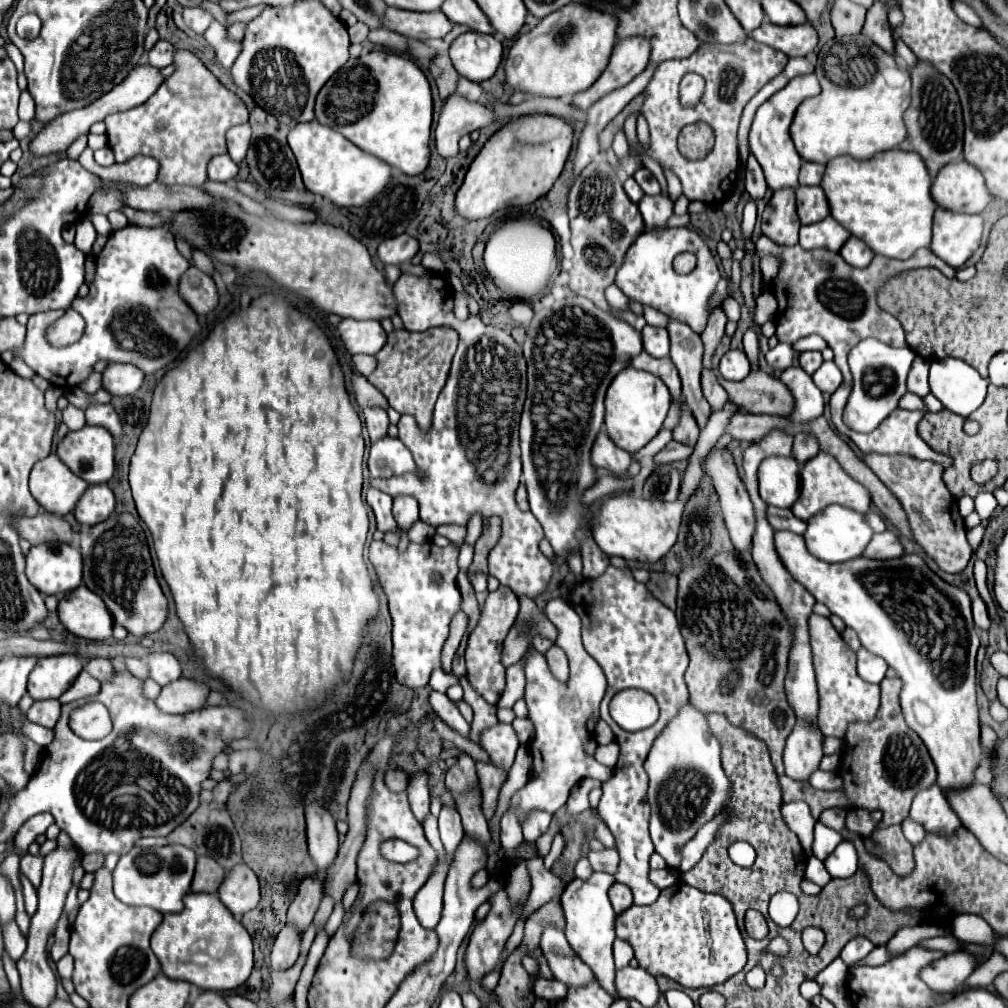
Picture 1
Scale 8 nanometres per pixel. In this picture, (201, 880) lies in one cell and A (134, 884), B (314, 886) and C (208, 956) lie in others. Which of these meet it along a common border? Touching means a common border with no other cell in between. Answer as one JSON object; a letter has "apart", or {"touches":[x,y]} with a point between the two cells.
{"A":{"touches":[193,874]},"B":"apart","C":{"touches":[203,892]}}

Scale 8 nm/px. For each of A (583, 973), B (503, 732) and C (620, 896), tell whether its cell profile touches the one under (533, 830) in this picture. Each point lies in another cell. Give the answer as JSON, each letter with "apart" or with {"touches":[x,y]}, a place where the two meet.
{"A":"apart","B":"apart","C":"apart"}

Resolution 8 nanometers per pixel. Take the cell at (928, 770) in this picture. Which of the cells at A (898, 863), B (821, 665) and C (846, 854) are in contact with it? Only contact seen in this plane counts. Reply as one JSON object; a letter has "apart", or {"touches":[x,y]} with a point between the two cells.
{"A":{"touches":[888,827]},"B":{"touches":[872,719]},"C":"apart"}

